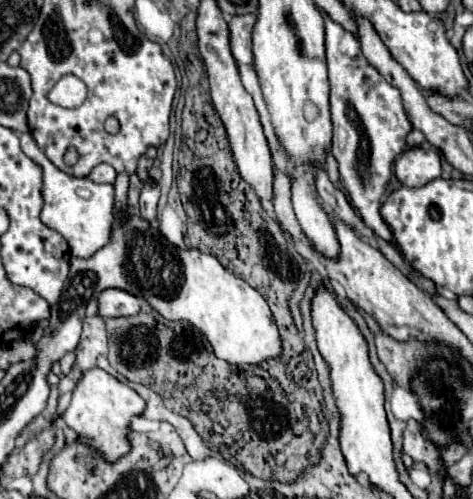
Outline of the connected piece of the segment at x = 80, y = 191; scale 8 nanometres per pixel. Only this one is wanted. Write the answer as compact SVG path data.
M26 131L20 135L22 151L36 161L44 171L44 207L42 207L42 223L54 231L58 231L70 245L70 253L78 259L92 257L98 249L110 243L112 223L114 223L114 185L100 185L86 177L74 177L60 171L36 145L32 135Z

